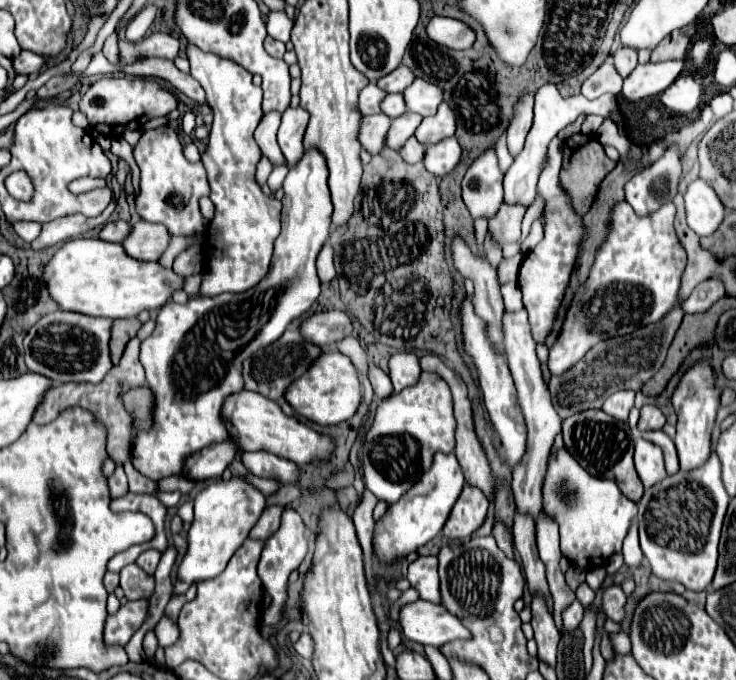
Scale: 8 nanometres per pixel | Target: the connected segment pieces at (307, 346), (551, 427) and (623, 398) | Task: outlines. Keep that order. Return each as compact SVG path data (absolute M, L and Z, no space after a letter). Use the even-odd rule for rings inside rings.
M290 326L282 334L282 338L278 338L276 342L258 350L254 356L250 356L248 360L242 362L244 390L254 390L270 400L282 400L286 384L290 384L298 376L302 376L302 372L306 372L306 366L310 366L314 362L314 358L320 356L320 352L322 352L322 348L310 344L308 340L302 340L302 336L298 336L298 328Z
M526 308L518 310L518 312L508 312L504 310L504 318L502 318L502 332L504 332L504 350L508 356L508 366L510 372L514 376L516 388L518 388L518 402L520 408L524 412L526 418L526 426L528 426L528 444L526 444L526 454L522 458L522 462L514 468L512 472L512 492L514 492L514 504L518 508L520 514L532 516L534 522L538 520L538 514L542 510L542 480L546 474L546 464L548 464L548 454L550 448L554 444L554 438L560 434L562 430L562 420L560 416L554 412L554 406L550 402L550 392L542 380L542 372L540 372L540 362L536 358L536 342L532 338L530 332L530 322L528 322L528 312Z
M620 390L620 392L612 394L612 396L604 402L602 410L604 410L606 414L618 418L618 420L628 420L628 412L630 412L632 406L634 406L634 392L632 392L632 390Z

